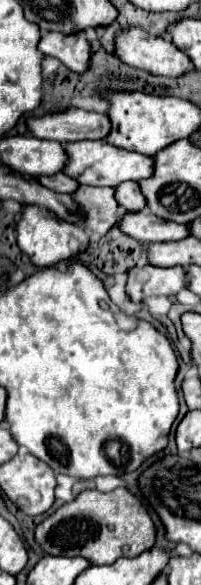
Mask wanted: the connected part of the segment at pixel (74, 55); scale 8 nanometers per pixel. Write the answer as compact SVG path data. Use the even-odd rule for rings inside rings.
M45 34L39 42L39 50L45 56L53 56L61 60L69 70L83 74L89 70L91 60L91 44L87 42L85 34Z

